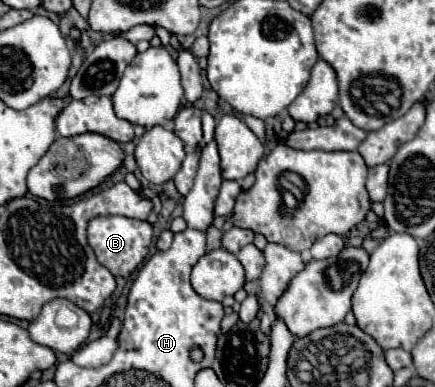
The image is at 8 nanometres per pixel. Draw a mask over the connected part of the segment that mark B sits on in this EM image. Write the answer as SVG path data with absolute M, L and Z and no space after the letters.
M121 215L93 217L87 225L87 241L101 265L105 265L115 277L129 277L149 253L153 241L153 225L149 221L121 217Z

